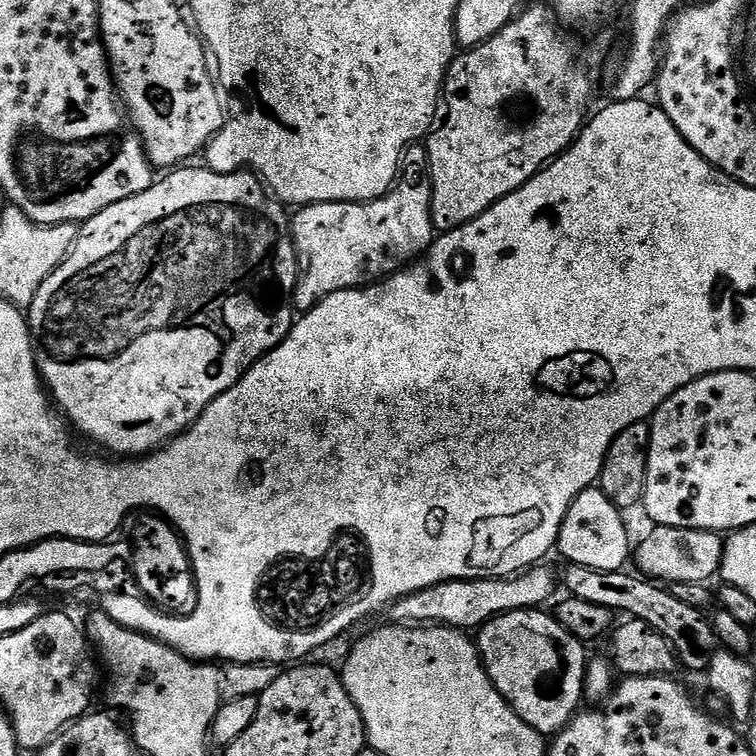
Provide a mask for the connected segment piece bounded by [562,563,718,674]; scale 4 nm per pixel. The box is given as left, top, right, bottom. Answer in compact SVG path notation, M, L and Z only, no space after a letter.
M565 563L562 572L562 588L569 597L582 602L594 602L594 606L606 606L614 614L625 612L625 617L641 620L650 625L676 653L677 661L692 672L707 673L708 663L718 648L716 634L712 631L711 619L701 609L678 602L667 587L639 575L631 576L628 570L599 572L586 566Z

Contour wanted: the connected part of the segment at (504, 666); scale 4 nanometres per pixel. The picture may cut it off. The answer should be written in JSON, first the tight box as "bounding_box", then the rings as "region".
{"bounding_box":[474,608,590,734],"region":[[[523,608],[495,616],[478,630],[474,643],[480,651],[480,663],[488,671],[488,677],[502,694],[504,701],[519,714],[533,730],[541,734],[555,734],[571,722],[585,699],[584,673],[590,663],[584,657],[586,644],[572,636],[556,620],[555,615],[544,613],[540,608]]]}

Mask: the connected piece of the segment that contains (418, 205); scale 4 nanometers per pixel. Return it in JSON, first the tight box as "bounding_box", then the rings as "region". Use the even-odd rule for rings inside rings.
{"bounding_box":[290,142,432,313],"region":[[[417,142],[404,153],[402,171],[385,196],[363,202],[341,202],[338,204],[310,204],[299,209],[297,216],[290,220],[292,241],[296,247],[298,275],[294,304],[301,313],[309,312],[319,300],[330,294],[363,288],[375,284],[389,274],[395,274],[405,266],[423,257],[432,247],[432,171],[428,161],[428,149]]]}

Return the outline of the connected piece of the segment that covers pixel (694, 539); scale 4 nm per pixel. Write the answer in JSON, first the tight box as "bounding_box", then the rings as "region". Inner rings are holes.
{"bounding_box":[634,526,725,586],"region":[[[656,526],[651,530],[653,532],[637,548],[636,545],[634,548],[634,564],[636,560],[637,566],[641,568],[639,571],[645,577],[656,582],[663,582],[668,586],[674,584],[707,585],[708,579],[719,573],[725,542],[725,537],[721,533],[674,526],[665,528]]]}

